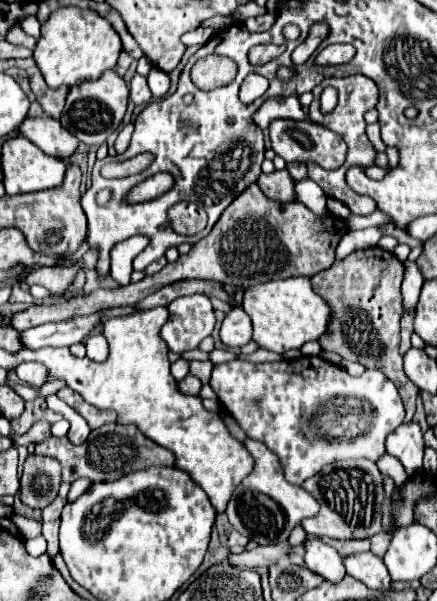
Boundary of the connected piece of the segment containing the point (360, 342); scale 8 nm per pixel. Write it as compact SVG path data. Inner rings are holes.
M378 246L366 248L366 250L354 250L352 254L354 254L354 262L352 262L352 256L336 260L330 270L324 270L324 272L320 272L320 274L316 274L312 278L314 292L328 302L330 312L332 312L328 330L320 336L318 342L320 342L322 350L336 352L336 354L340 354L346 360L354 360L354 362L360 362L366 368L374 368L374 370L384 372L396 384L396 388L398 388L398 392L402 396L402 402L406 406L404 422L410 422L412 416L414 416L414 410L416 410L416 398L418 398L420 388L416 388L414 382L410 382L408 376L404 374L404 370L402 370L402 356L398 352L398 344L400 344L400 316L404 312L402 310L402 292L400 292L400 284L404 280L404 264L392 252L386 252L386 250L378 248ZM358 254L366 254L366 264L358 260Z

